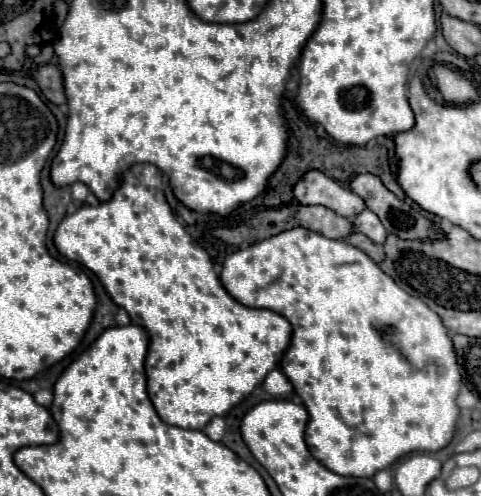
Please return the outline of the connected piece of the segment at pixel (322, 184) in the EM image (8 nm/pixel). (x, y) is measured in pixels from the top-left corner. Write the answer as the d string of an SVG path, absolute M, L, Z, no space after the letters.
M320 170L306 172L296 184L294 184L294 198L300 204L320 204L336 212L344 218L354 218L354 214L362 212L366 208L364 200L356 196L354 192L342 188L332 178L324 176Z

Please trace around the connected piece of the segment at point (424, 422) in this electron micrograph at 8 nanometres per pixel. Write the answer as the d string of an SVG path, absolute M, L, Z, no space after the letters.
M292 228L292 230L284 230L284 232L276 234L276 236L270 236L270 238L262 240L262 242L256 242L256 244L248 246L246 250L238 250L238 252L230 254L224 260L220 282L228 290L228 294L232 298L236 298L240 304L244 304L248 308L268 308L268 310L274 310L274 312L278 312L282 316L290 316L290 312L302 312L302 316L298 316L298 320L302 320L302 324L298 324L298 328L292 328L292 340L290 340L290 346L288 346L286 354L280 360L280 370L292 382L294 392L302 398L302 402L304 402L304 406L308 410L310 420L308 420L306 434L304 434L308 450L328 470L332 470L332 472L336 472L340 476L372 478L378 470L388 468L400 456L404 456L408 452L416 452L416 450L436 452L436 450L444 448L452 440L454 426L456 426L456 420L458 420L458 406L456 406L454 398L456 398L456 394L460 390L460 372L458 372L456 358L452 356L454 348L450 344L448 330L438 320L438 316L432 314L430 308L426 308L426 304L420 298L402 292L402 288L398 288L398 284L394 284L394 280L390 280L390 276L386 276L378 268L378 264L372 262L362 250L346 244L344 240L330 240L330 238L324 238L322 234L310 232L306 228Z

